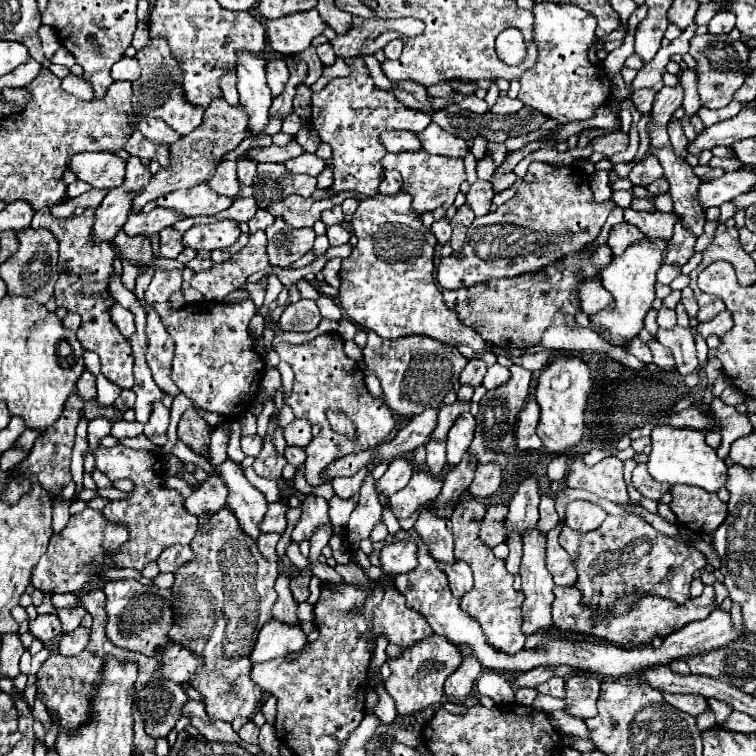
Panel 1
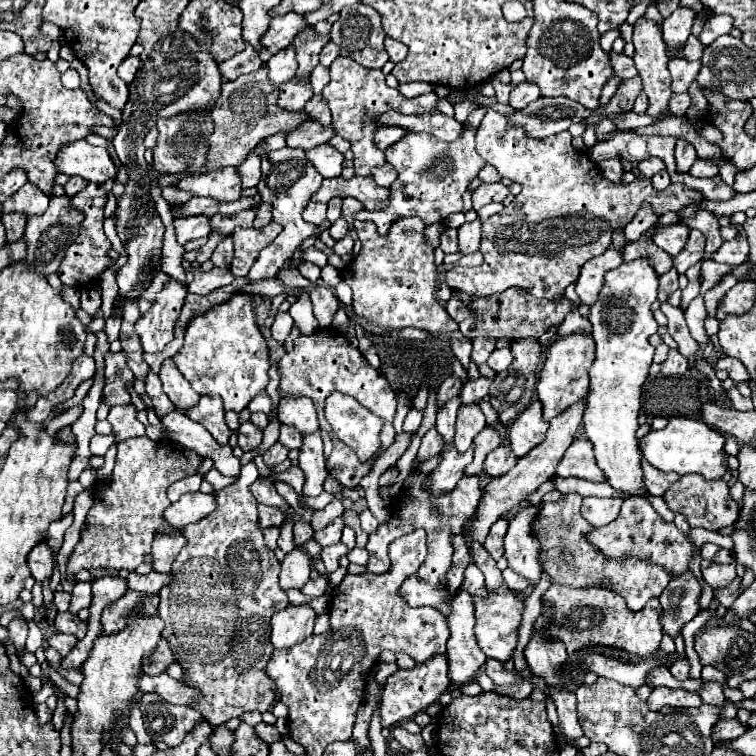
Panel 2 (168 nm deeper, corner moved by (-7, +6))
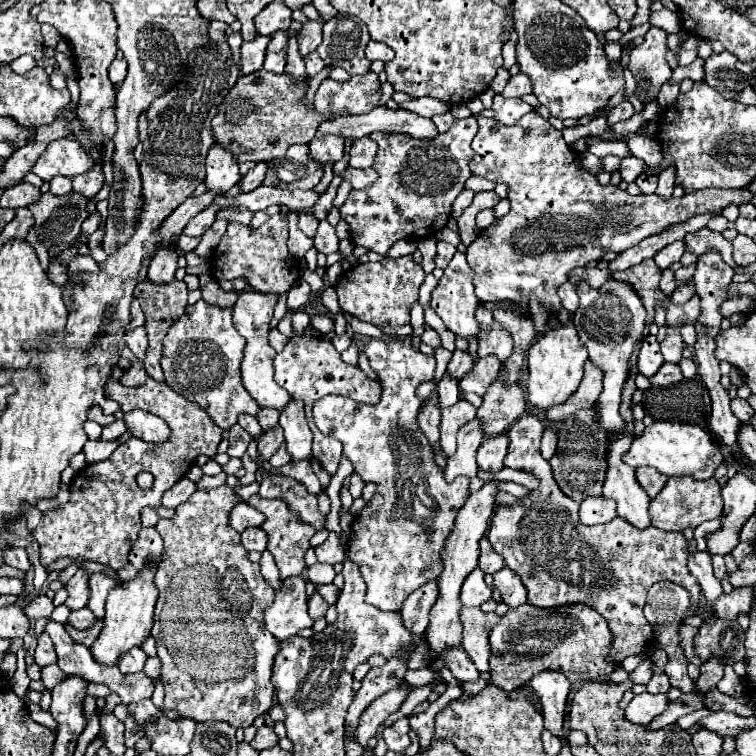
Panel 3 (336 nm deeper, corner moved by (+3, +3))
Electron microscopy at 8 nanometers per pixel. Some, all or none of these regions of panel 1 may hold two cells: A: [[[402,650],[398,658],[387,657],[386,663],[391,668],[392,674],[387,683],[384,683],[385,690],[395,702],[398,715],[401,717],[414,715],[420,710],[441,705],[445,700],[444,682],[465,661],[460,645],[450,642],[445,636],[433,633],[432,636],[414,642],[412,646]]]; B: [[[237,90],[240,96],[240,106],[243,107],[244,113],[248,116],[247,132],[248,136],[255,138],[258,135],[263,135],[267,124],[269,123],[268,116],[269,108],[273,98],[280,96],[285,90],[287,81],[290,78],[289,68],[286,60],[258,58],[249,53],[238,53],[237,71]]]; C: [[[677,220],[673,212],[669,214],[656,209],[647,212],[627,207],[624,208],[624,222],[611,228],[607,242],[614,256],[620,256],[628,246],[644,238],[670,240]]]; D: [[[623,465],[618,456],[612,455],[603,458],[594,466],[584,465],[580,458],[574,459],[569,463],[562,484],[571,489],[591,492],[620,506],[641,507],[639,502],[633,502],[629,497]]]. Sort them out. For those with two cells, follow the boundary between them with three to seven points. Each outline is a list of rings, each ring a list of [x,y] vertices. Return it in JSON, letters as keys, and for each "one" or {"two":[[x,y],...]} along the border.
{"A":"one","B":{"two":[[266,60],[265,80],[273,97]]},"C":{"two":[[624,222],[632,223],[646,237]]},"D":"one"}

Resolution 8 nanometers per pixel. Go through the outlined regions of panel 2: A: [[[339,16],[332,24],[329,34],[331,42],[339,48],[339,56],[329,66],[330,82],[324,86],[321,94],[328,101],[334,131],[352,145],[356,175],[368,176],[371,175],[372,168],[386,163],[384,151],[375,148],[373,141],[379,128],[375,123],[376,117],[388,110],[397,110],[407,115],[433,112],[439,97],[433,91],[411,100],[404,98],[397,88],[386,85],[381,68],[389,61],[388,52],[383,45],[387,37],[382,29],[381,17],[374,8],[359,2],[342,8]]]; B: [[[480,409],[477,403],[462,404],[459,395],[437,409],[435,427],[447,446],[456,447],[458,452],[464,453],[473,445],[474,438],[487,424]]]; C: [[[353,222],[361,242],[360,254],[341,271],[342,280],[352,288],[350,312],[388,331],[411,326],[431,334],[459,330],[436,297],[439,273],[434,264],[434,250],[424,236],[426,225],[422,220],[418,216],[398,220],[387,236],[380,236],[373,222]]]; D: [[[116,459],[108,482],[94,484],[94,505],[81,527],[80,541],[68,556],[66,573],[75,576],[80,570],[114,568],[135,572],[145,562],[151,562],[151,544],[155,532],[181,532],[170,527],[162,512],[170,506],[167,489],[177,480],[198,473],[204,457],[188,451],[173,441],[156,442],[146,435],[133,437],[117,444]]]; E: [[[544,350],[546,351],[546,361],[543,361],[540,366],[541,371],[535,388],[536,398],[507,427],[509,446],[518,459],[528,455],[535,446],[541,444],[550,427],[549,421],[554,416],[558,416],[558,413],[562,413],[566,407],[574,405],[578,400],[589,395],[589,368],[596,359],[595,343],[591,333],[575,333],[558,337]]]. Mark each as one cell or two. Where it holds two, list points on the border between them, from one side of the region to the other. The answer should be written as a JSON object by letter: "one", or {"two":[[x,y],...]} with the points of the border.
{"A":{"two":[[339,56],[347,55],[361,66],[380,69]]},"B":{"two":[[461,403],[456,412],[452,445]]},"C":"one","D":"one","E":{"two":[[536,397],[541,404],[542,417],[548,422]]}}

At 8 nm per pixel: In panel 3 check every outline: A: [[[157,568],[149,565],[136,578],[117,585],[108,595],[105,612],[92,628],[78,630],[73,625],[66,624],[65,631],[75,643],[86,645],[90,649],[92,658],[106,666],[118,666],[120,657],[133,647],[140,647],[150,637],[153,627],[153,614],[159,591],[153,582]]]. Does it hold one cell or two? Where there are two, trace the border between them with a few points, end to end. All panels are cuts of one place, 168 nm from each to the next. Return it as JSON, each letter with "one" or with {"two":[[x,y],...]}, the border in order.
{"A":{"two":[[101,618],[102,626],[89,647]]}}

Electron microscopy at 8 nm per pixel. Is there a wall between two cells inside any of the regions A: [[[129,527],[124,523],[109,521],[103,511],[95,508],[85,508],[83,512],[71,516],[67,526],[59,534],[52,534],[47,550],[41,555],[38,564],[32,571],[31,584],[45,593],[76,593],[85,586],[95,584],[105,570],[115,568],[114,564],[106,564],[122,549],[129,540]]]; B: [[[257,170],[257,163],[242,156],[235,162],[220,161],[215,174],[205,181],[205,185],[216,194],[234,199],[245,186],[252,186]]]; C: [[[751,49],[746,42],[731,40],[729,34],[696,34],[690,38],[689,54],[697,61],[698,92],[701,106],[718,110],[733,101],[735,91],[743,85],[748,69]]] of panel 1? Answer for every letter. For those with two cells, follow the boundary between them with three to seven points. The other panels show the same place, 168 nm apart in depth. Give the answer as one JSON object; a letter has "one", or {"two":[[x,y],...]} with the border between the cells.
{"A":"one","B":{"two":[[236,161],[236,178],[239,190]]},"C":"one"}

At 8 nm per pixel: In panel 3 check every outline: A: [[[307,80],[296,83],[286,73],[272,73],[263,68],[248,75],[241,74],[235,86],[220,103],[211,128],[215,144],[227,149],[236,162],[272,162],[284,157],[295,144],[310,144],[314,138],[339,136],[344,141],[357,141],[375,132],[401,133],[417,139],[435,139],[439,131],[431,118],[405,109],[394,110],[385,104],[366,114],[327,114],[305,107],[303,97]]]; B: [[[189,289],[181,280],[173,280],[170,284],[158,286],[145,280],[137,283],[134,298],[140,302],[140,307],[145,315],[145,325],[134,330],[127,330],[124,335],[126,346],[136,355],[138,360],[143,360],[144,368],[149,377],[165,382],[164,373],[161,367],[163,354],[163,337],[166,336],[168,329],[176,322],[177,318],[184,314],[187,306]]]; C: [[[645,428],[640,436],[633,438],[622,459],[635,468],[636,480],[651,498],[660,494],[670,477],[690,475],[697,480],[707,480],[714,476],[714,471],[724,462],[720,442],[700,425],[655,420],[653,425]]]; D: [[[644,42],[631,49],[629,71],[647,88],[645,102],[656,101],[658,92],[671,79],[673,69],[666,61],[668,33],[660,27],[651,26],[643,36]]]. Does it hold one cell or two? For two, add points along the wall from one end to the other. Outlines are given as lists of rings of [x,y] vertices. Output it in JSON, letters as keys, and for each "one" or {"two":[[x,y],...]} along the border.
{"A":{"two":[[337,116],[325,120],[315,130],[315,137]]},"B":{"two":[[145,325],[144,330],[148,344],[143,360]]},"C":{"two":[[635,468],[642,465],[652,466],[669,477]]},"D":"one"}

